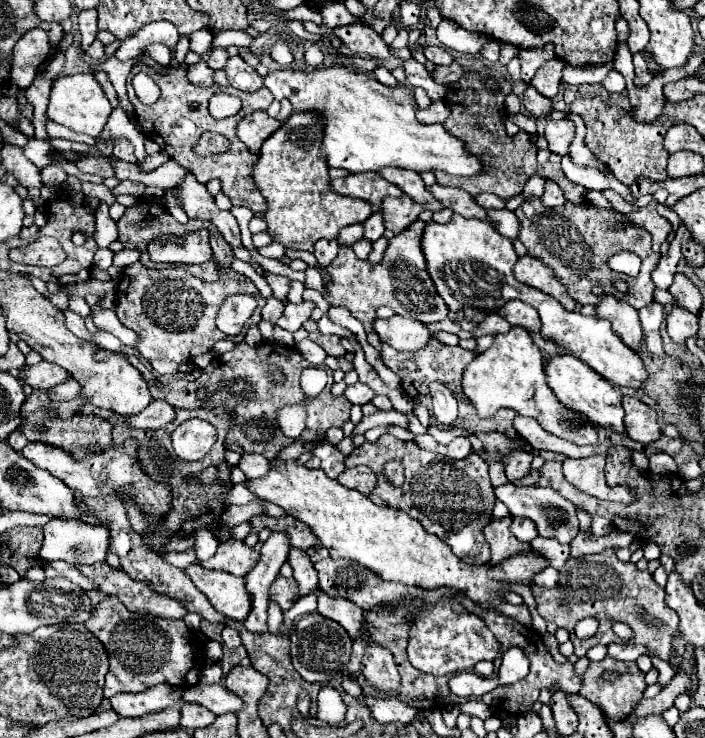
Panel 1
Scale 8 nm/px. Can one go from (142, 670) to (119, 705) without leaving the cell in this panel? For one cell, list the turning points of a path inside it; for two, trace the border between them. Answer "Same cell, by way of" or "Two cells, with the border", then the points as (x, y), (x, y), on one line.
Two cells, with the border (109, 699), (116, 694), (124, 692), (145, 692), (150, 688), (156, 687), (158, 684), (169, 684), (171, 687), (182, 687), (183, 689)

